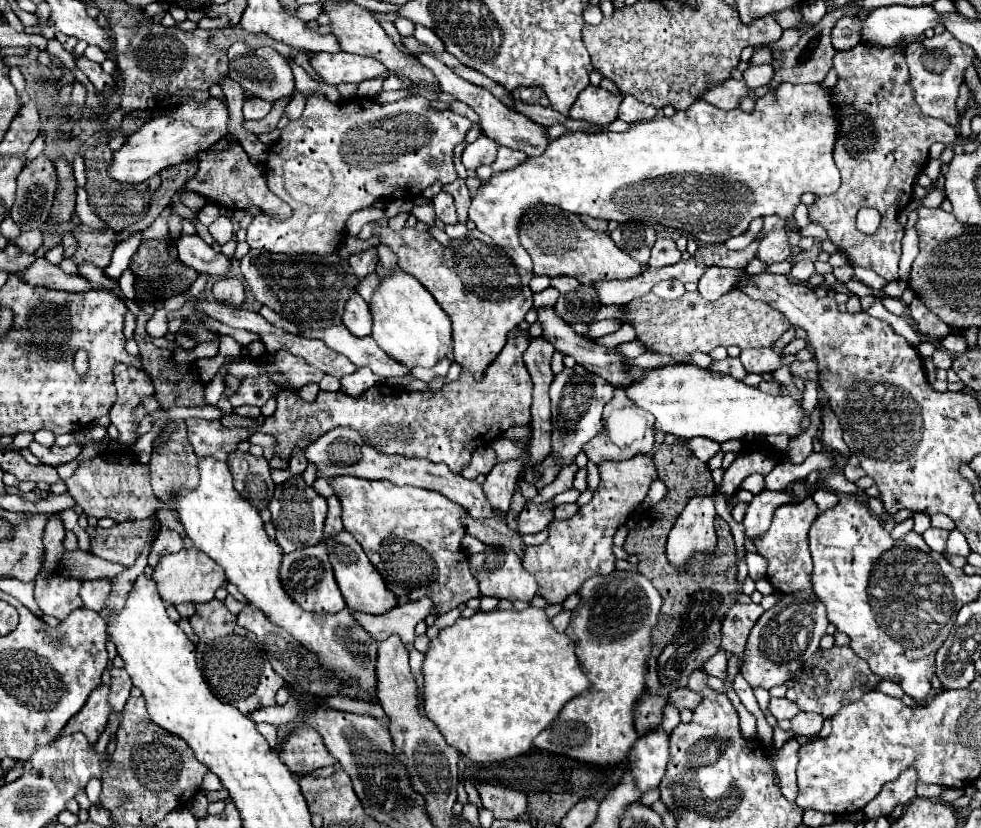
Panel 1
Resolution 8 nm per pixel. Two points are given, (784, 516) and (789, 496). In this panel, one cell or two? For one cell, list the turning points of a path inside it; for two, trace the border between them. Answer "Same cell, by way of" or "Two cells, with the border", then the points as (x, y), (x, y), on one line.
Two cells, with the border (754, 540), (758, 537), (758, 534), (767, 532), (772, 523), (773, 513), (781, 505), (793, 504)

